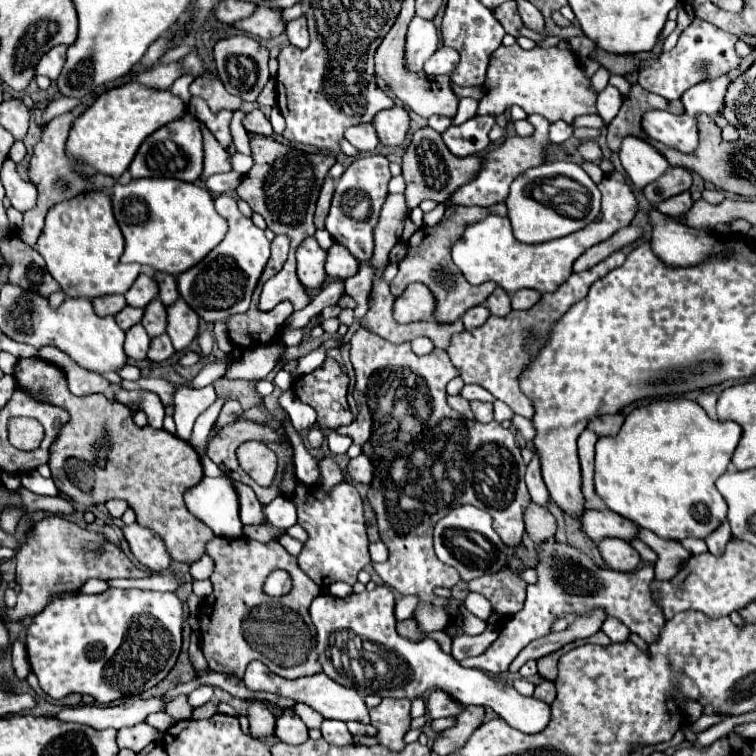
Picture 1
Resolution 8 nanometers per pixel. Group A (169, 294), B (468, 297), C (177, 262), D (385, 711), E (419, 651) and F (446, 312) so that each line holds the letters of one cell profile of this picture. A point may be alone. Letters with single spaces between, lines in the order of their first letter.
A
B F
C
D
E

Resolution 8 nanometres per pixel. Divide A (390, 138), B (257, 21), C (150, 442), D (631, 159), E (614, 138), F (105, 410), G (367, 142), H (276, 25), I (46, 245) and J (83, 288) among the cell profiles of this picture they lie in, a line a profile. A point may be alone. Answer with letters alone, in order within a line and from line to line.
A
B H
C F
D
E
G
I J

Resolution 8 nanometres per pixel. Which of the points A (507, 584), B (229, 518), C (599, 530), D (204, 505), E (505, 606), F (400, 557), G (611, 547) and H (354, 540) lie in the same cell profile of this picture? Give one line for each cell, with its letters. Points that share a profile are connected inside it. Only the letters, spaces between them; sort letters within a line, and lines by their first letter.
A E
B D
C
F
G
H

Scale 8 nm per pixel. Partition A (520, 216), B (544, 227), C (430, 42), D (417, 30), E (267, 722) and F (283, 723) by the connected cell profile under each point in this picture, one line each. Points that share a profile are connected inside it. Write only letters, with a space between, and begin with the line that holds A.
A B
C D
E
F

